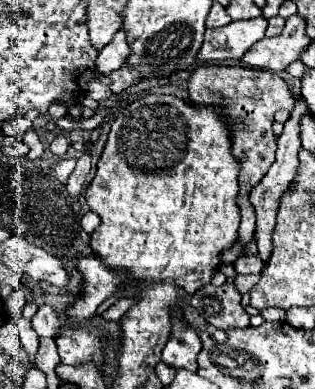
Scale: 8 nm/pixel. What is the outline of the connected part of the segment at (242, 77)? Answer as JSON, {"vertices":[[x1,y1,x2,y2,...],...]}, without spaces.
{"vertices":[[200,66,192,72,188,82,190,104,194,106,218,106,222,112,220,116,230,126,230,140,232,140,232,156,240,162,238,174,238,208,240,208,240,230,238,242,246,246,254,238,256,230,256,212,250,204,252,188,266,176,270,166,274,164,276,156,276,136,272,130,274,112,280,108,294,108,292,92,288,90,286,82,270,70,256,70,256,68,228,68,228,66]]}

